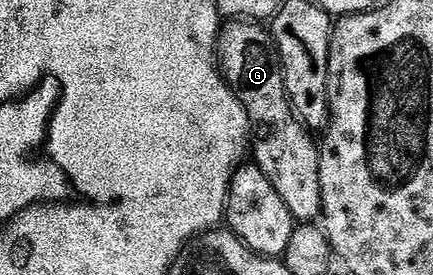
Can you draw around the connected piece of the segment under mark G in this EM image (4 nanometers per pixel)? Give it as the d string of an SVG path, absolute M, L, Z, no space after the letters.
M230 20L221 25L218 34L217 58L220 71L226 78L226 83L240 98L244 110L248 114L252 125L252 160L264 170L268 182L276 186L276 194L284 198L284 206L293 214L295 221L314 222L322 214L322 191L320 190L320 148L312 137L306 136L307 129L302 120L295 115L294 107L290 103L290 96L286 92L285 74L283 72L282 56L278 51L275 38L266 32L261 23L252 20Z

